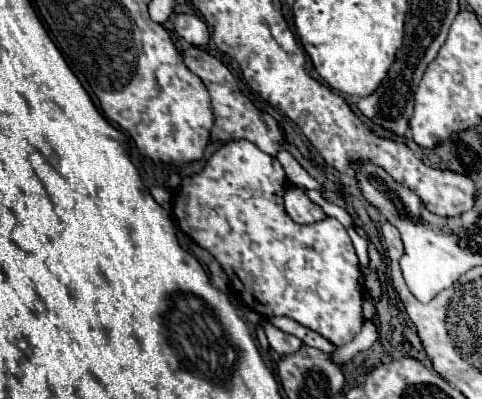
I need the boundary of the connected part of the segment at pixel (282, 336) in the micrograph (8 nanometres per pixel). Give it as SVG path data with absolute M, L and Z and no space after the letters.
M263 319L263 329L265 329L265 335L269 339L269 345L271 349L275 349L281 357L287 357L287 355L293 355L295 351L299 351L303 347L303 341L289 335L289 333L283 333L279 331L277 327L273 327L269 321Z

